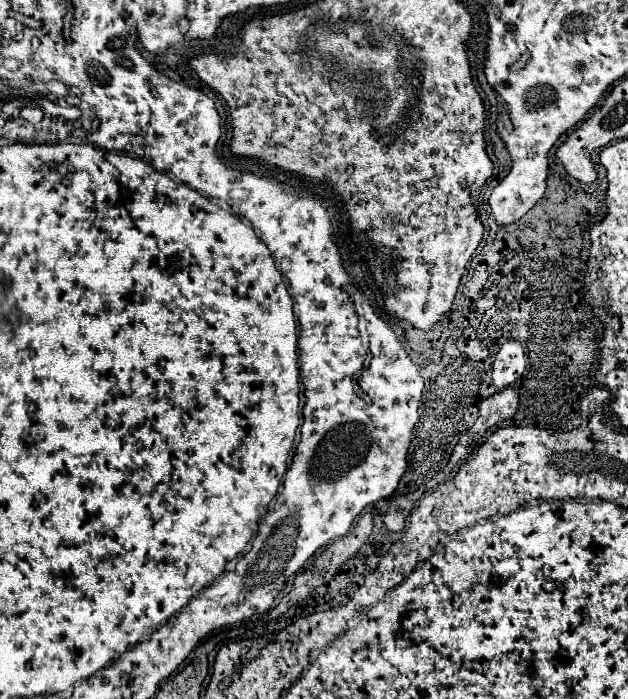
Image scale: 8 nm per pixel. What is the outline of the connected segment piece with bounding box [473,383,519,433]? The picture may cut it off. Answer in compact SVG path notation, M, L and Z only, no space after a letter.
M515 383L503 391L497 391L495 395L487 397L481 407L479 407L479 417L473 423L477 429L487 429L487 433L491 433L491 429L505 421L511 419L517 411L519 405L519 397L515 391Z

